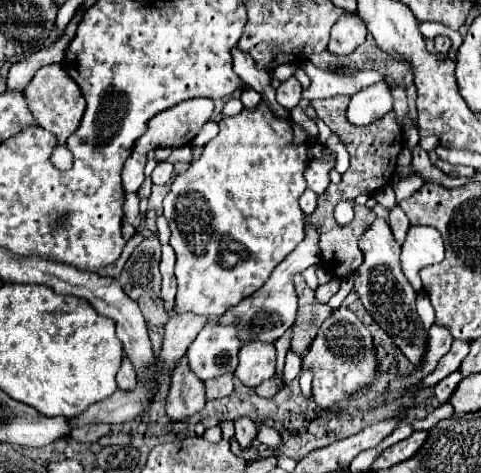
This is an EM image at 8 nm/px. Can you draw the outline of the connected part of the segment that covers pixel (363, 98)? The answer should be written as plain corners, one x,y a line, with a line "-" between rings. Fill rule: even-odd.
380,81
374,83
366,89
362,89
360,93
356,93
346,109
346,119
352,125
370,125
372,121
380,119
384,113
392,111
392,95
390,95
390,87

